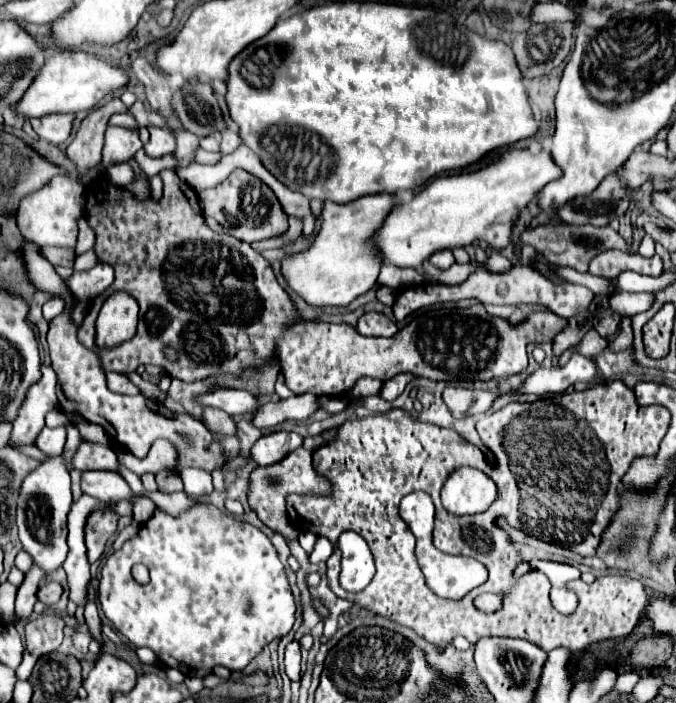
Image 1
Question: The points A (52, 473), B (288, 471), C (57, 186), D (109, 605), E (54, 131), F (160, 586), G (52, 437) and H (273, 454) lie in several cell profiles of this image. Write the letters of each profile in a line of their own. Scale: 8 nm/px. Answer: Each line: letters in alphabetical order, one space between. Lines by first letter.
A
B
C
D F
E
G
H

